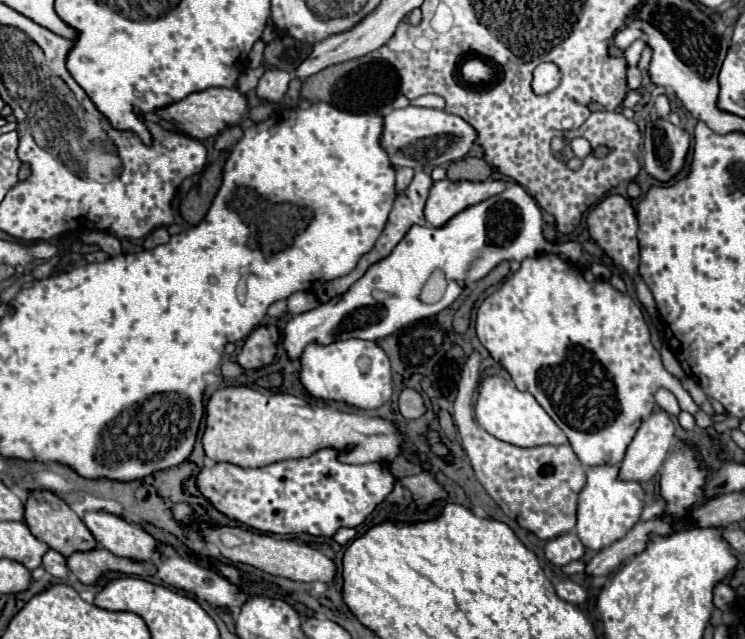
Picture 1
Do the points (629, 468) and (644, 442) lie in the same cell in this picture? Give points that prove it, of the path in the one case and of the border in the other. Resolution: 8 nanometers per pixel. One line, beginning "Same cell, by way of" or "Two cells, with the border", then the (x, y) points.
Same cell, by way of (638, 455)

